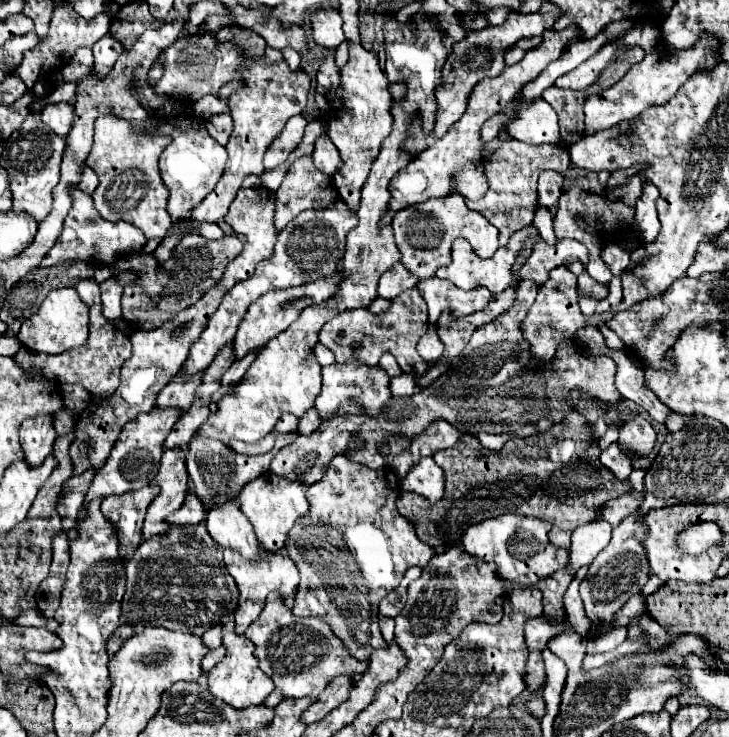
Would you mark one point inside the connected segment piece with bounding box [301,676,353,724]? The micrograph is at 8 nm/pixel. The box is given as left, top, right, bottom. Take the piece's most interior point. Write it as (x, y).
(337, 690)

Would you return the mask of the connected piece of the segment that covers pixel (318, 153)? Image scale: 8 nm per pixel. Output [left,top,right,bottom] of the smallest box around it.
[313,134,339,176]

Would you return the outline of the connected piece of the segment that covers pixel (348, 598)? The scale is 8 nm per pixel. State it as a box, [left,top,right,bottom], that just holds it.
[289,456,437,662]

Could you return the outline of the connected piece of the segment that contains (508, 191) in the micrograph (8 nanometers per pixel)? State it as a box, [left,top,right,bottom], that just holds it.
[467,140,569,244]

